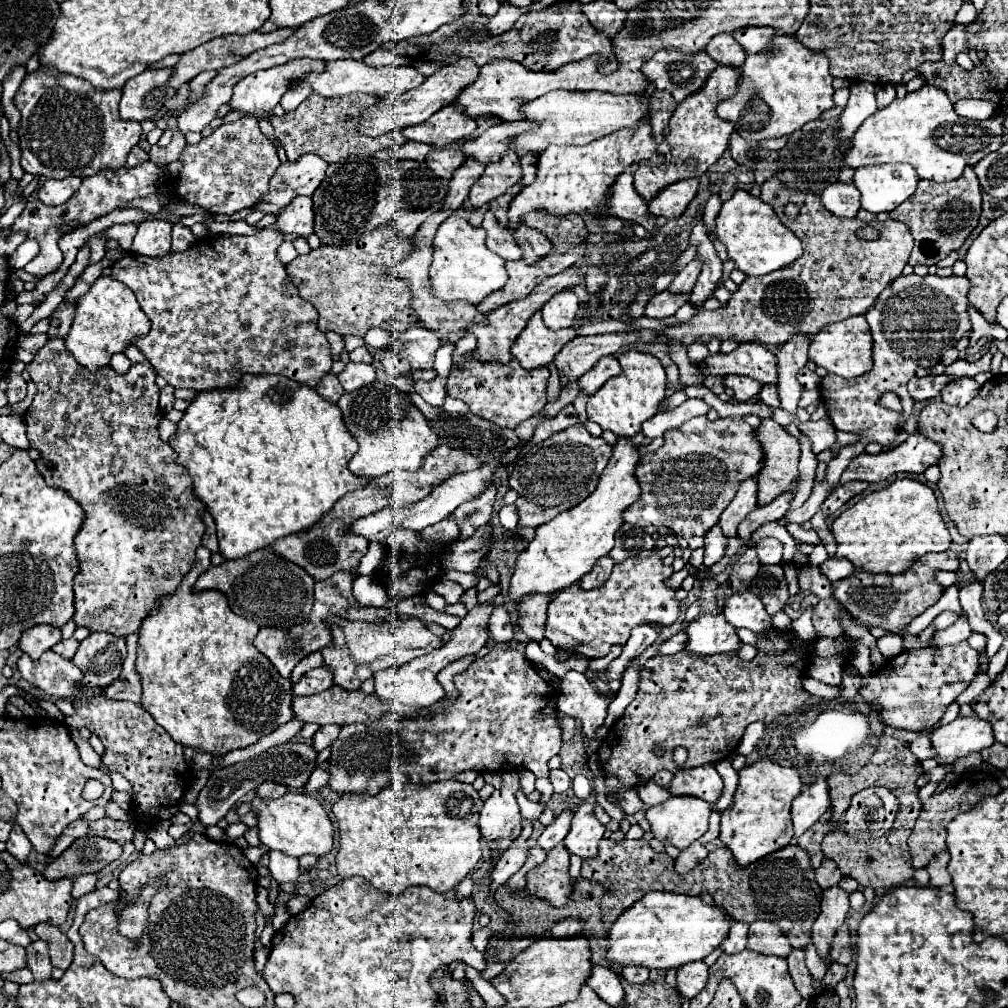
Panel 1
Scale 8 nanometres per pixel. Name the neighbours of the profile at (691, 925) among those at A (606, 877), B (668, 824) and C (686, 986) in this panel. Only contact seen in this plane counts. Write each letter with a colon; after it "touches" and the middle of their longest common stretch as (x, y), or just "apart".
A: touches (629, 906)
B: apart
C: touches (690, 961)

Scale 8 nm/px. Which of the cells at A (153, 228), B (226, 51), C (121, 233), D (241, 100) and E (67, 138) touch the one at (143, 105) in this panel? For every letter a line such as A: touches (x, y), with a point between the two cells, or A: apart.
A: apart
B: touches (167, 80)
C: apart
D: apart
E: touches (119, 113)

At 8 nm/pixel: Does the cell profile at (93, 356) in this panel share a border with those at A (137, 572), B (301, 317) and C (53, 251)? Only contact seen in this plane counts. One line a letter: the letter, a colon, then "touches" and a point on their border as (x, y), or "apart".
A: touches (78, 361)
B: touches (138, 303)
C: apart

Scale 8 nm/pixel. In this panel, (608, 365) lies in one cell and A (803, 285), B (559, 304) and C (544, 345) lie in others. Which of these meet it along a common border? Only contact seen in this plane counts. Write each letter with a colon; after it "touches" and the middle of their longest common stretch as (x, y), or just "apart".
A: touches (596, 362)
B: apart
C: apart

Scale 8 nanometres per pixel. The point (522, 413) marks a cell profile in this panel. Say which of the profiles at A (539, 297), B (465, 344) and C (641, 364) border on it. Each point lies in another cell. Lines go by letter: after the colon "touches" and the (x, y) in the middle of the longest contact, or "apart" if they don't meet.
A: touches (491, 359)
B: touches (462, 356)
C: apart

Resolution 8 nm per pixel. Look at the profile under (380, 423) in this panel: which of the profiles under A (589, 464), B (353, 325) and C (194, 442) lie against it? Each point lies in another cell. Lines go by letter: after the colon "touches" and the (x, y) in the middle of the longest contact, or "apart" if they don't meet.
A: apart
B: apart
C: touches (355, 440)

